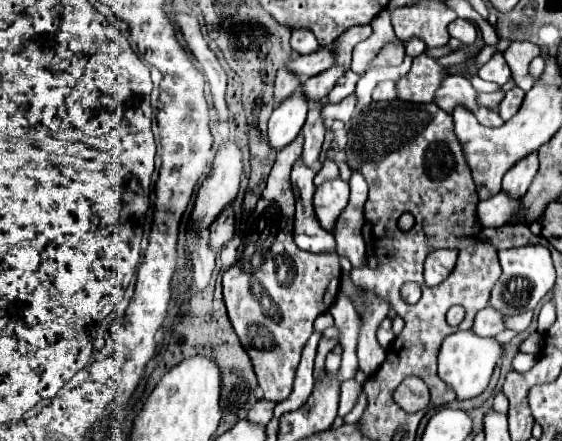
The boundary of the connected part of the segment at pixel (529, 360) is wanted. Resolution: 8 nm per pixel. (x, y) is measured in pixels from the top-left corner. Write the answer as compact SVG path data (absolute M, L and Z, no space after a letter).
M516 353L514 361L512 361L512 369L516 371L526 371L526 369L532 369L536 361L536 355L526 355L526 353Z

